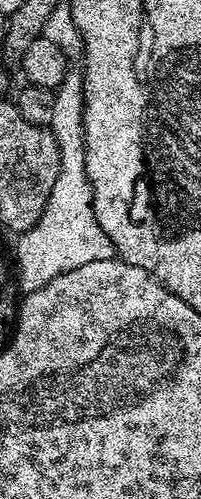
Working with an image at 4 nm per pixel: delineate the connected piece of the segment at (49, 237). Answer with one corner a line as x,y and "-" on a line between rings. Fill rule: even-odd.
67,74
64,82
56,88
54,112
50,127
53,130
61,151
60,177
56,177
56,185
46,202
46,209
38,224
30,231
21,232
18,243
18,279
23,292
29,293
44,289
50,281
56,281
64,273
72,269
80,269
80,265
88,265
92,261
108,261
115,258
116,252
108,233
100,227
95,211
94,188
86,175
86,128
82,126
82,108
84,106
84,79
81,74

